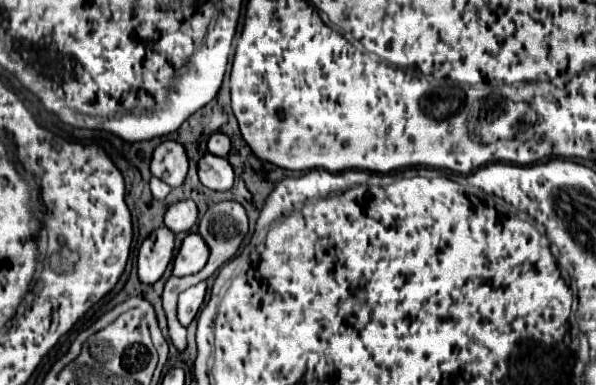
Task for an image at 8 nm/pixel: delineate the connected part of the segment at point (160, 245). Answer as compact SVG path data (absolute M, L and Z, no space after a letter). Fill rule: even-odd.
M167 227L155 229L139 247L137 277L141 283L151 285L165 273L175 247L175 235Z

